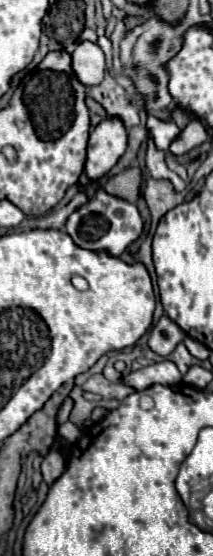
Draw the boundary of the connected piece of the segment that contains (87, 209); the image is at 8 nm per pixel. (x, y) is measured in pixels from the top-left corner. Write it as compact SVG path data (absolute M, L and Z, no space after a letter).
M98 188L94 198L84 206L74 210L66 220L66 232L72 236L74 244L86 250L106 250L112 256L120 256L130 242L134 242L142 232L142 218L134 204L108 194L104 188Z

